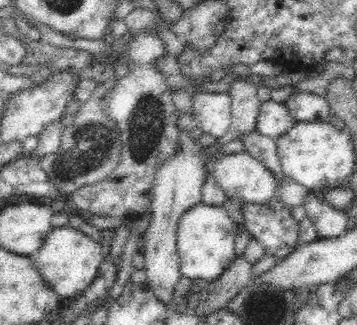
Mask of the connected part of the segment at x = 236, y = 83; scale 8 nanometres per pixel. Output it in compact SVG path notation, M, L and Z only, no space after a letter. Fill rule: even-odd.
M236 78L228 82L227 92L230 95L231 122L230 130L218 140L218 144L226 145L228 142L243 138L244 133L254 131L260 100L256 97L257 85Z

